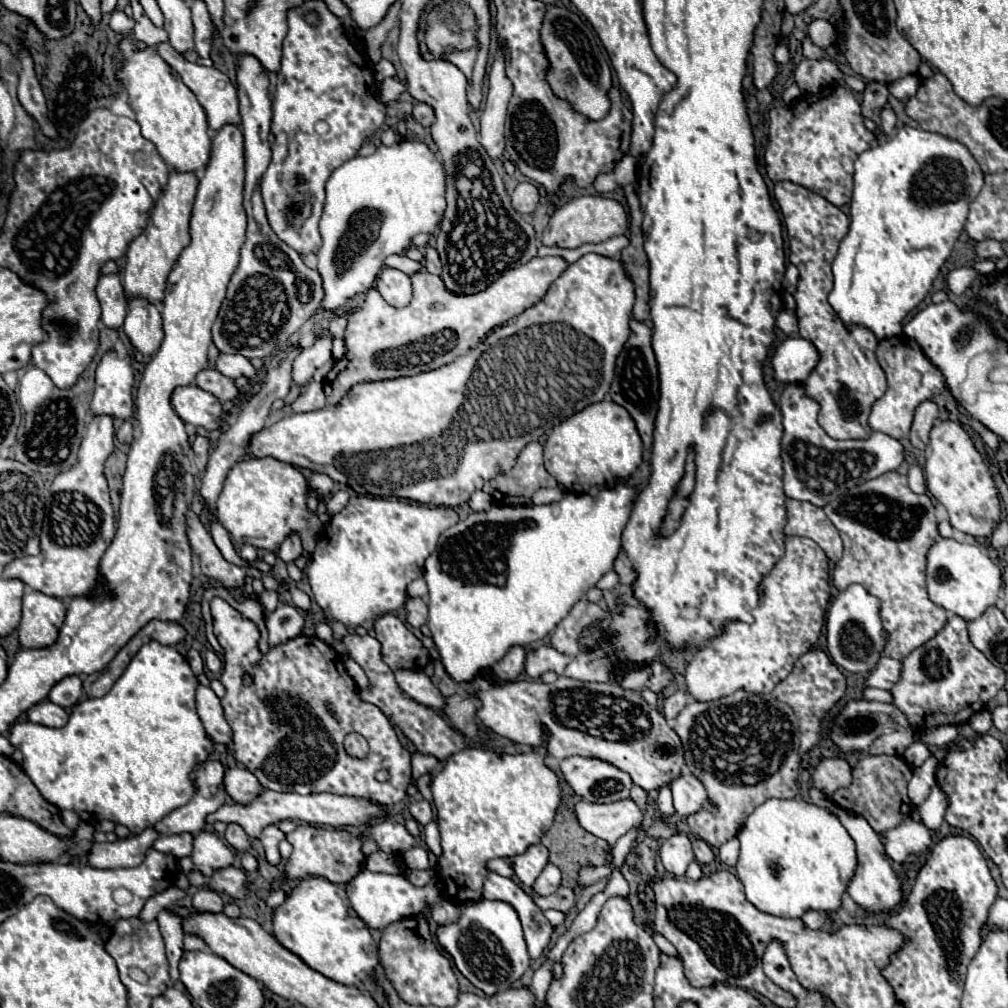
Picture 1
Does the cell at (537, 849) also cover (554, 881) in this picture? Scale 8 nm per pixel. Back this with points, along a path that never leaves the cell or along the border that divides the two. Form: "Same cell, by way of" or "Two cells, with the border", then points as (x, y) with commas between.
Two cells, with the border (531, 892), (534, 882), (538, 879), (538, 876), (540, 876), (542, 870), (544, 870), (544, 868), (549, 863)

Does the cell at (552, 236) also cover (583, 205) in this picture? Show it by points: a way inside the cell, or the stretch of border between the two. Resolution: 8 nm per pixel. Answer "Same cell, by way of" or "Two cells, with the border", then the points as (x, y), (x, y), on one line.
Same cell, by way of (557, 225)

